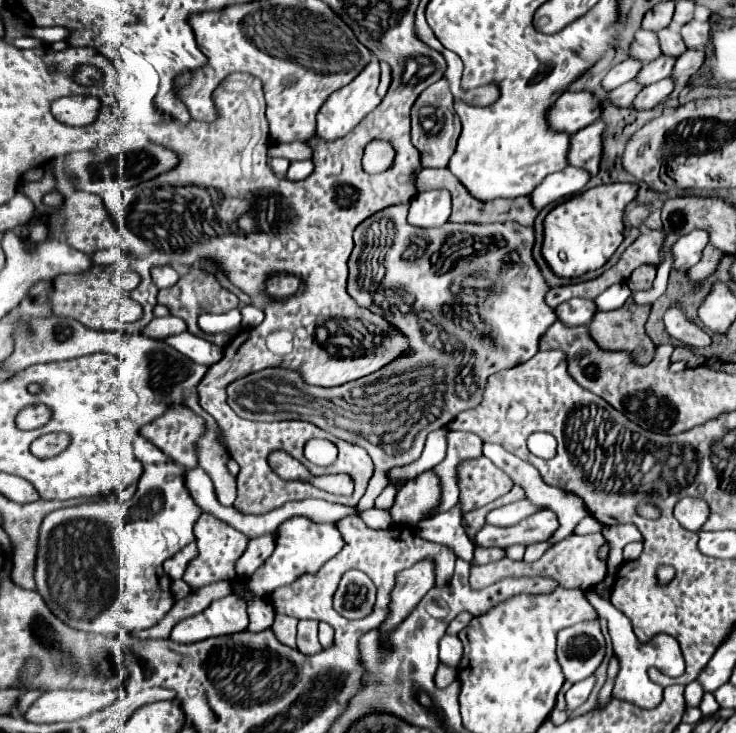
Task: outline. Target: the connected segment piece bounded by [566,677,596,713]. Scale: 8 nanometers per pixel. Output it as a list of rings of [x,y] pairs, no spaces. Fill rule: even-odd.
[[[588,677],[588,679],[580,681],[580,683],[574,683],[566,691],[566,711],[568,713],[572,713],[576,707],[580,707],[588,699],[588,695],[590,695],[590,691],[594,687],[594,681],[596,681],[594,677]]]

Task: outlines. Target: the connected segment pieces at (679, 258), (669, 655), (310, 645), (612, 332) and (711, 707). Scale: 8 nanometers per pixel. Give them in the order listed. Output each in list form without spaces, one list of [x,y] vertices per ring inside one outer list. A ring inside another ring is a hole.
[[[700,229],[680,237],[672,247],[672,269],[686,271],[692,265],[696,265],[702,257],[702,249],[706,243],[708,243],[708,233]]]
[[[590,589],[590,603],[596,607],[598,615],[600,617],[606,617],[608,621],[608,631],[614,631],[614,637],[612,637],[612,643],[614,643],[614,653],[618,655],[620,659],[620,671],[618,671],[618,677],[616,677],[616,683],[614,683],[614,691],[612,695],[616,699],[622,699],[622,701],[628,701],[628,703],[634,703],[642,709],[646,707],[656,707],[660,701],[662,701],[662,687],[652,683],[646,675],[646,671],[650,667],[656,667],[664,675],[676,678],[685,672],[685,662],[680,650],[678,641],[670,635],[664,633],[658,634],[648,643],[640,643],[632,631],[632,625],[626,615],[622,615],[610,601],[604,601],[600,599],[592,589]]]
[[[300,621],[298,623],[298,651],[304,655],[314,655],[322,651],[318,643],[318,621]]]
[[[630,299],[630,303],[624,303],[616,311],[608,311],[608,313],[600,311],[594,315],[594,319],[588,325],[590,337],[604,351],[628,351],[638,365],[648,365],[652,361],[654,349],[656,349],[648,335],[646,335],[646,343],[644,343],[644,323],[648,319],[648,313],[650,313],[650,305],[636,305],[632,299]]]
[[[704,693],[704,697],[702,697],[702,701],[700,701],[698,707],[700,707],[700,711],[702,711],[704,717],[708,717],[708,715],[712,715],[712,713],[716,713],[720,709],[718,701],[714,699],[712,693]]]

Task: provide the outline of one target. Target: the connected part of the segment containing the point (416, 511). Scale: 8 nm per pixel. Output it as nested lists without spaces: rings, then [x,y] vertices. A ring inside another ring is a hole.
[[[424,471],[416,479],[404,483],[394,499],[394,505],[388,509],[394,523],[414,527],[426,517],[426,513],[438,505],[440,485],[438,477],[432,471]]]

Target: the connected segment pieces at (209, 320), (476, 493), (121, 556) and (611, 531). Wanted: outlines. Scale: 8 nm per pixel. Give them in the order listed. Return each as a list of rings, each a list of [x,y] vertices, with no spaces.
[[[233,309],[225,314],[202,314],[198,318],[198,326],[205,333],[230,332],[241,326],[242,315],[240,310]]]
[[[484,455],[478,457],[478,459],[468,459],[466,463],[460,463],[458,471],[456,471],[456,477],[458,477],[458,487],[460,487],[462,515],[464,515],[464,511],[468,513],[468,511],[474,511],[474,509],[478,509],[482,505],[492,503],[494,499],[506,495],[512,489],[512,481],[508,479],[508,475],[504,475],[504,471],[500,471],[496,465],[492,465],[492,461],[488,457],[484,457]]]
[[[146,465],[142,477],[138,479],[138,489],[132,501],[122,503],[120,499],[112,497],[64,507],[46,515],[38,535],[38,555],[34,569],[36,589],[50,611],[58,615],[62,623],[78,631],[120,635],[148,629],[156,625],[176,603],[170,591],[172,581],[166,575],[162,563],[176,555],[178,549],[186,547],[186,543],[196,539],[192,529],[200,513],[202,509],[198,503],[194,503],[194,499],[190,499],[190,493],[184,487],[182,465]]]
[[[618,525],[605,526],[602,534],[610,545],[607,574],[614,575],[618,571],[617,568],[624,562],[624,546],[630,542],[643,541],[643,537],[634,525],[622,525],[622,527],[618,527]]]

